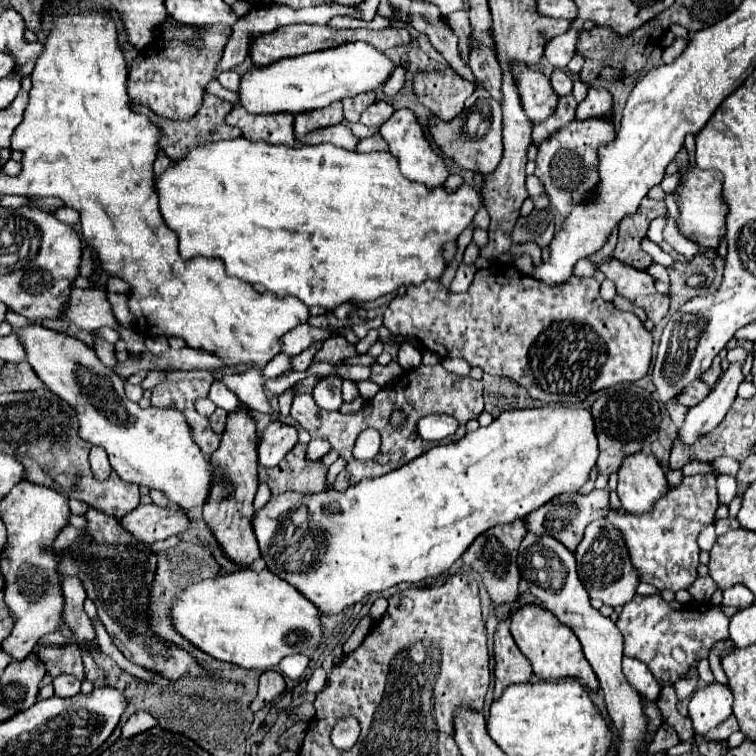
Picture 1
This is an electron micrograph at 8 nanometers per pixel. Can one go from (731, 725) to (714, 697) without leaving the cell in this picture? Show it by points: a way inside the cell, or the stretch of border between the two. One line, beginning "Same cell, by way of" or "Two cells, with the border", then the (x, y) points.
Two cells, with the border (700, 737), (702, 734), (713, 730), (717, 725), (725, 722), (725, 719), (732, 714)

